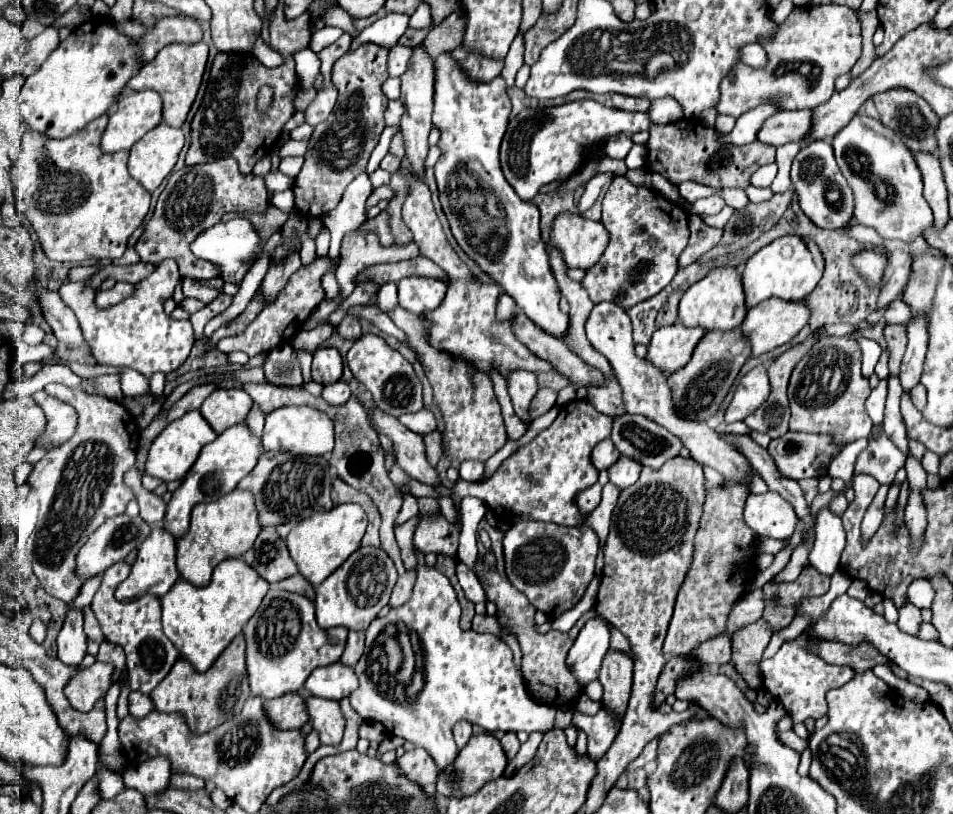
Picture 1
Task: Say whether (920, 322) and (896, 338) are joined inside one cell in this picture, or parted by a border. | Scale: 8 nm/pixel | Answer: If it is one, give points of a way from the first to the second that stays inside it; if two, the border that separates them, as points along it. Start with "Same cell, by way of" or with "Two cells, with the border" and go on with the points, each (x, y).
Two cells, with the border (898, 376), (900, 372), (901, 362), (903, 356), (905, 355), (906, 347), (908, 344), (908, 334), (906, 333), (906, 325)

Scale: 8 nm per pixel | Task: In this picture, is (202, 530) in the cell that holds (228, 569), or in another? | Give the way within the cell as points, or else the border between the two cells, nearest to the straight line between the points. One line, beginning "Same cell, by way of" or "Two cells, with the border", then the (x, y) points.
Two cells, with the border (180, 577), (192, 582), (195, 586), (203, 587), (211, 581), (212, 573), (215, 571), (217, 564), (220, 564), (223, 560), (242, 557)

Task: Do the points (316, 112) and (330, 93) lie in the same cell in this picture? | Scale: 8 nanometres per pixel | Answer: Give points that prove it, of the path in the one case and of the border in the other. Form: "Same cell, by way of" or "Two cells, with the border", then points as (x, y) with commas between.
Same cell, by way of (321, 102)

